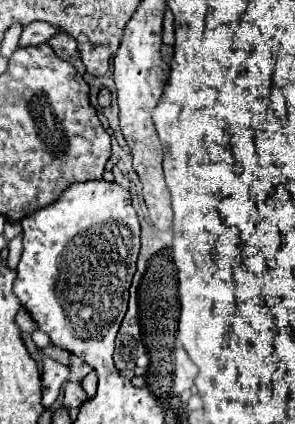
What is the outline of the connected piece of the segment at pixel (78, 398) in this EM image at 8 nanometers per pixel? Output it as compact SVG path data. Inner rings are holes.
M67 382L63 388L63 406L65 408L77 408L87 400L87 394L83 392L81 384L75 382Z

